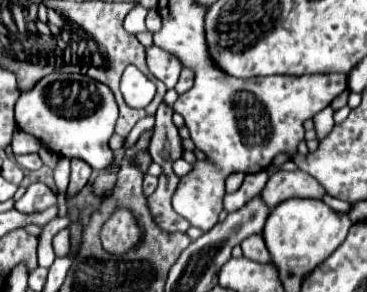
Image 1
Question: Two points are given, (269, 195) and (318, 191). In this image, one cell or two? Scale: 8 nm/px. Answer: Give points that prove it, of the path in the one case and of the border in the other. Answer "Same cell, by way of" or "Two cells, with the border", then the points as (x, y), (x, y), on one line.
Same cell, by way of (294, 191)

